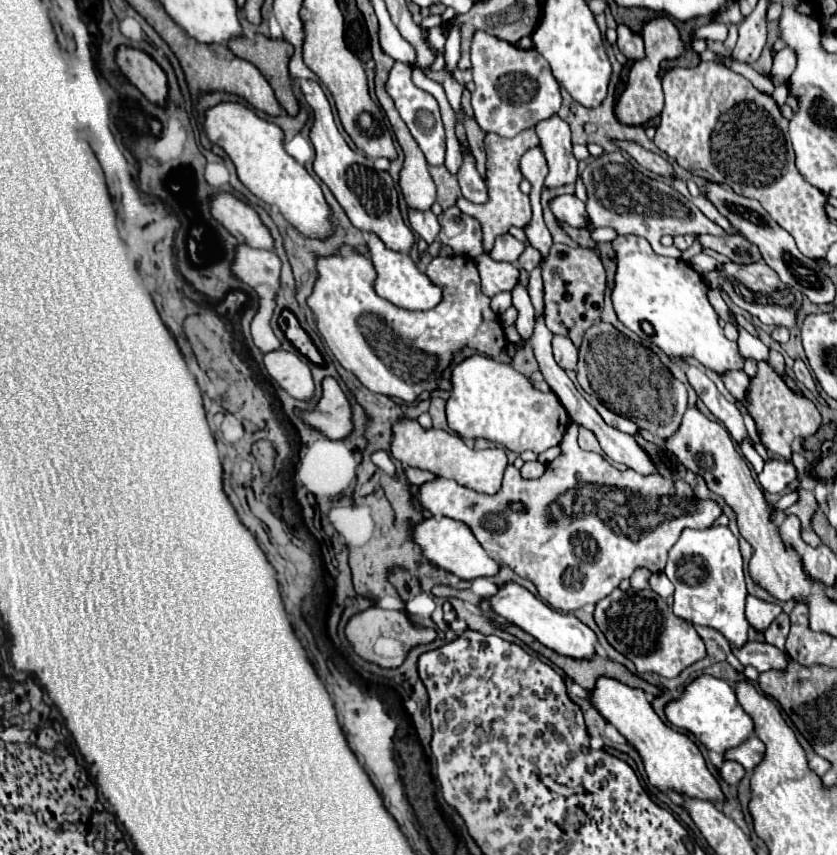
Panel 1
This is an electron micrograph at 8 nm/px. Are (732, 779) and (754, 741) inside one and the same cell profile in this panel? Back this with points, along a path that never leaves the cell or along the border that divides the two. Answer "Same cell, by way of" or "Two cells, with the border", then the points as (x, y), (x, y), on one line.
Two cells, with the border (724, 760), (731, 760), (740, 763), (745, 768), (747, 775)

